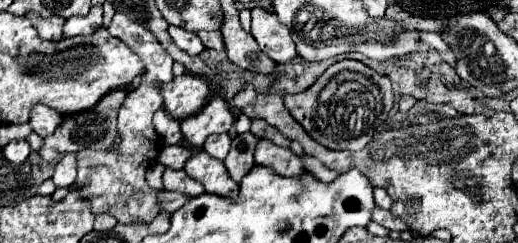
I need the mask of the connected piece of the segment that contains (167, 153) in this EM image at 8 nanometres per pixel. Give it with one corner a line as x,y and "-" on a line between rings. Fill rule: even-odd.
166,145
160,155
158,155
158,161
164,165
164,167
170,167
170,169
182,169
186,159
192,155
192,149
190,147
184,147
184,145

